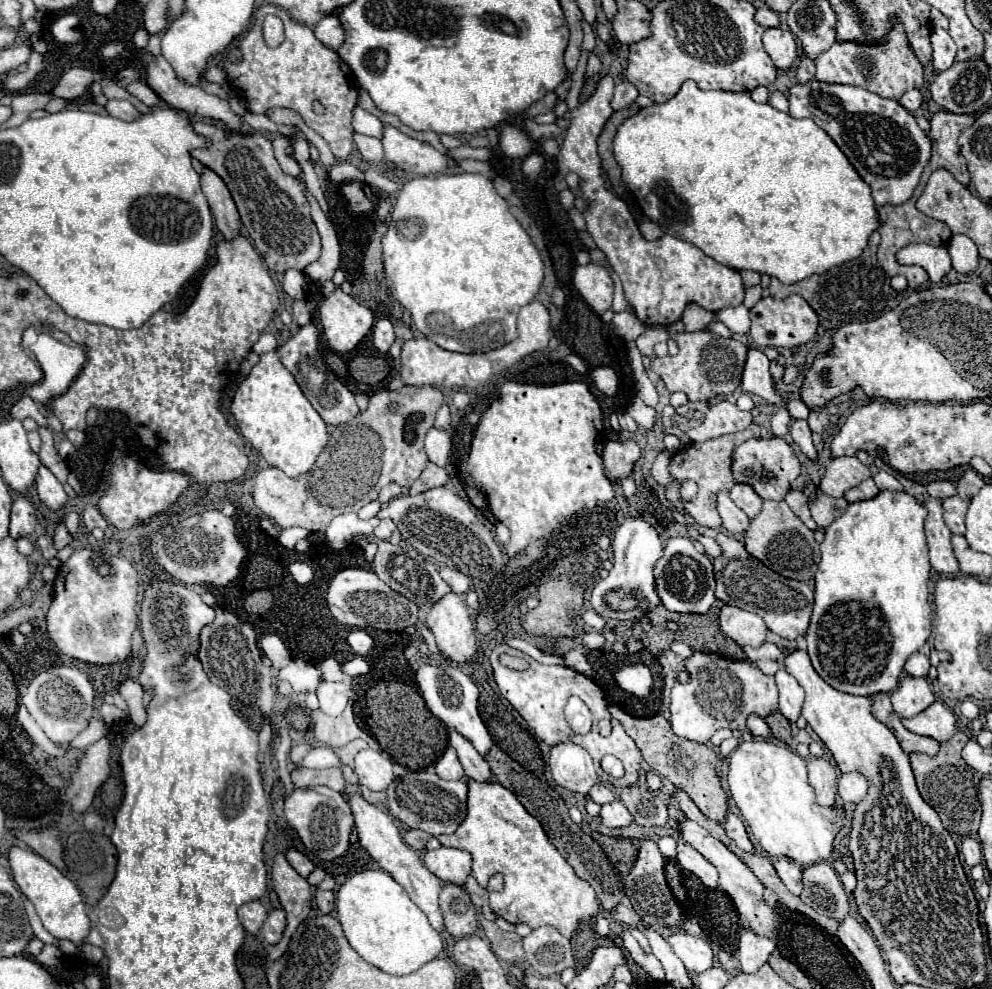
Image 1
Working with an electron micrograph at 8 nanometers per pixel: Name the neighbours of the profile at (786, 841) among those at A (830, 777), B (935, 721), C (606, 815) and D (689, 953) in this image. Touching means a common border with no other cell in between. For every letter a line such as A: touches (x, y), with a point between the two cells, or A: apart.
A: touches (814, 790)
B: apart
C: apart
D: apart

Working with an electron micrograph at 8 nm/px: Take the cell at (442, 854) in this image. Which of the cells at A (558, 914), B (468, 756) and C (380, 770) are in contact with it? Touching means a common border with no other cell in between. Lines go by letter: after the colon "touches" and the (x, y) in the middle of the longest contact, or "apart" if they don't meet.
A: touches (463, 850)
B: apart
C: apart

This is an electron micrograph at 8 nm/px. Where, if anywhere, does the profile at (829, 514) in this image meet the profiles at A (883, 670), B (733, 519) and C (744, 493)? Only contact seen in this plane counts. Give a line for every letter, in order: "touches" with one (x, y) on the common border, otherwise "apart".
A: touches (838, 516)
B: apart
C: apart

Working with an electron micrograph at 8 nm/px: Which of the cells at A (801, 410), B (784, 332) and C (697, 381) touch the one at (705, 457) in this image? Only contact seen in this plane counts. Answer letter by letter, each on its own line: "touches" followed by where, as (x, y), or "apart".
A: apart
B: apart
C: apart

